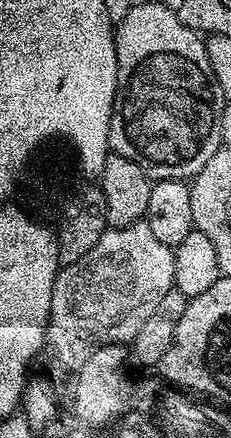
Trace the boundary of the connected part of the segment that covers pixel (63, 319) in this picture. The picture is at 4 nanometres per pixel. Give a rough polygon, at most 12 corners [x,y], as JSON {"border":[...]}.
{"border":[[109,227],[57,272],[48,350],[77,369],[174,290],[173,248]]}

